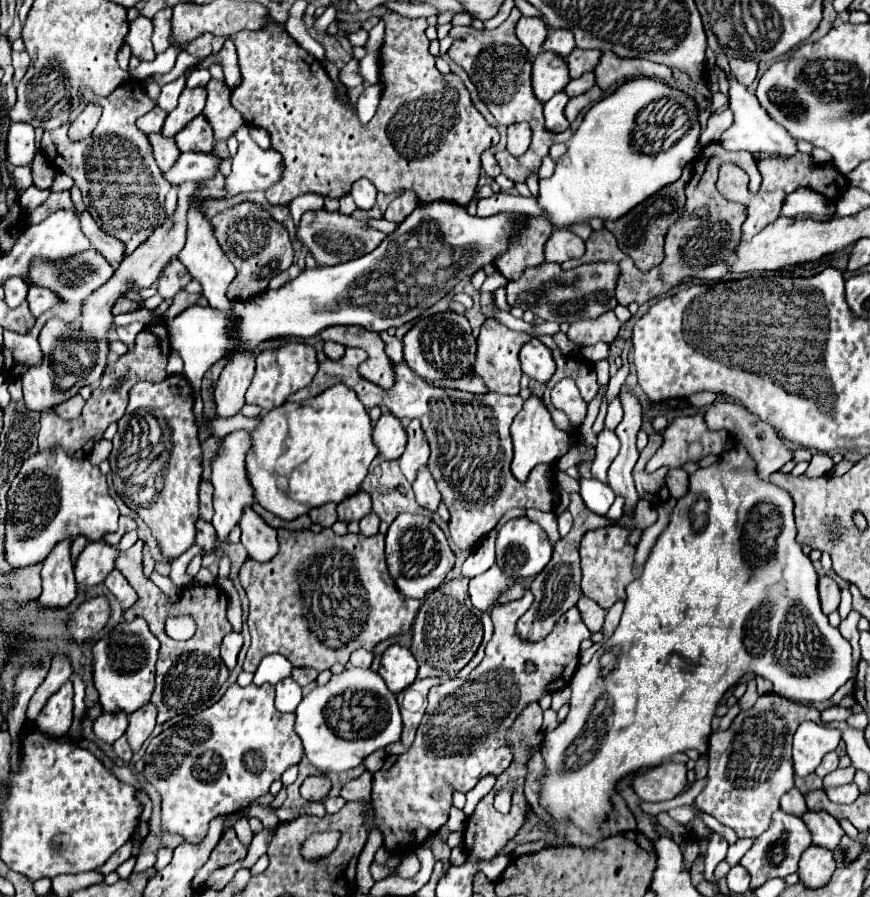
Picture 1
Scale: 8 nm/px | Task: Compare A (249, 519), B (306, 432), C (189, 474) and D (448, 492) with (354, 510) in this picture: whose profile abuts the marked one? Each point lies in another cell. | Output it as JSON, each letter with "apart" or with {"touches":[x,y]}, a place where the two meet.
{"A":"apart","B":{"touches":[347,496]},"C":"apart","D":"apart"}

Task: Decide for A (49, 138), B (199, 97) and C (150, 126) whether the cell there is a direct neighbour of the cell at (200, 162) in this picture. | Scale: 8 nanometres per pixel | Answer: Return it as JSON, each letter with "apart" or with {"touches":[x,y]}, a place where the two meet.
{"A":{"touches":[167,179]},"B":"apart","C":"apart"}

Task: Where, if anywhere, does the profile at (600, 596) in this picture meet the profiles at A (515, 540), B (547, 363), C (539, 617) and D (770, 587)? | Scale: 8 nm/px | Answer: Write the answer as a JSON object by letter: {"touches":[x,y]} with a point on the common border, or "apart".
{"A":"apart","B":"apart","C":{"touches":[579,551]},"D":{"touches":[628,585]}}

